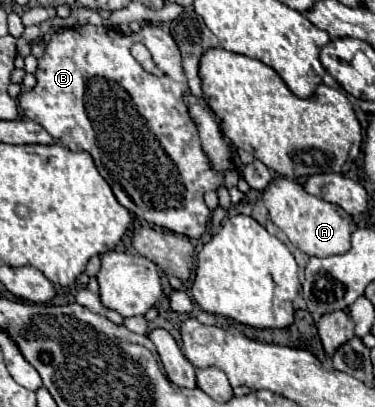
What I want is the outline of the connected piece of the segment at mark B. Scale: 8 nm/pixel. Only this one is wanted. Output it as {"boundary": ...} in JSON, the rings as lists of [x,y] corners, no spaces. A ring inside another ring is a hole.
{"boundary":[[[96,25],[68,27],[52,35],[46,53],[38,59],[38,71],[34,73],[38,83],[34,89],[24,91],[18,97],[18,105],[24,117],[40,123],[64,147],[70,151],[90,153],[98,173],[112,187],[120,205],[124,205],[128,211],[158,227],[190,239],[200,239],[210,219],[210,209],[204,205],[204,193],[224,185],[224,175],[210,169],[208,157],[200,147],[198,129],[182,101],[182,93],[188,89],[188,83],[180,61],[182,57],[174,39],[156,25],[148,25],[140,33],[132,35],[120,35],[114,29]],[[136,41],[148,47],[154,63],[162,71],[160,77],[144,71],[130,55],[128,47],[132,47]],[[122,191],[128,195],[128,199],[122,199]]]}

